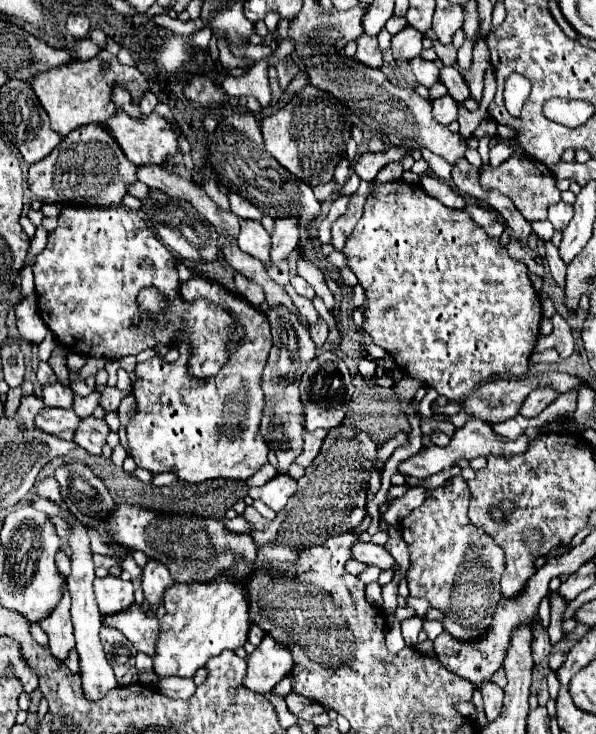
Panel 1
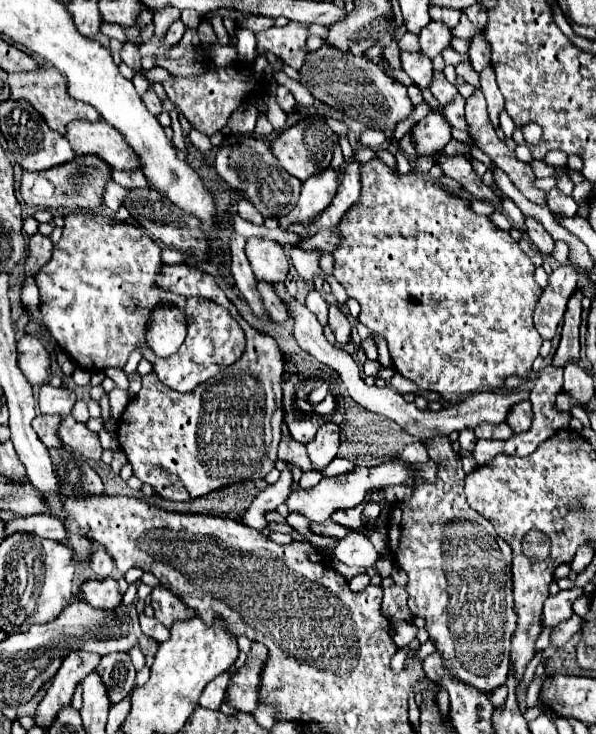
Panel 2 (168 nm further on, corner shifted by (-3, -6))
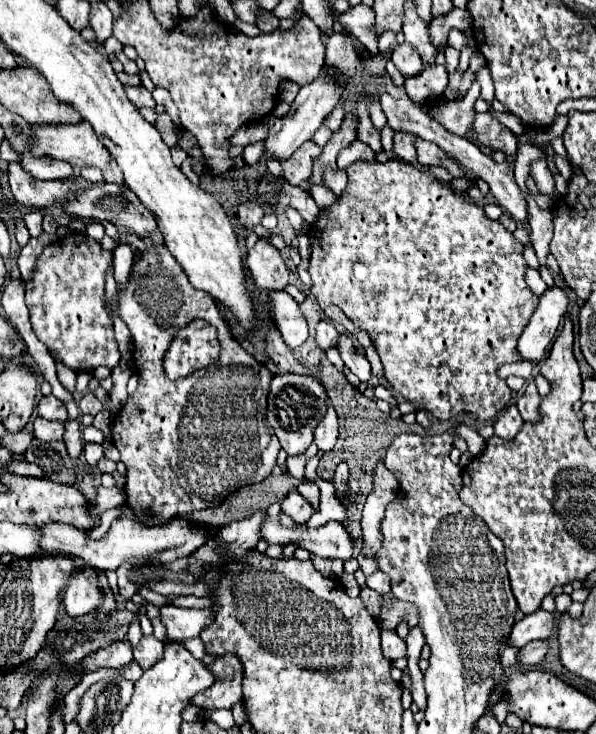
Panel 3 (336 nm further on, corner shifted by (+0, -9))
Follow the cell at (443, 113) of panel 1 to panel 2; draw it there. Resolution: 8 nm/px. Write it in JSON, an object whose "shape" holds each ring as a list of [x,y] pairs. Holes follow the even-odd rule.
{"shape":[[[429,111],[427,117],[411,129],[411,141],[417,155],[433,155],[451,141],[451,125],[439,111]]]}

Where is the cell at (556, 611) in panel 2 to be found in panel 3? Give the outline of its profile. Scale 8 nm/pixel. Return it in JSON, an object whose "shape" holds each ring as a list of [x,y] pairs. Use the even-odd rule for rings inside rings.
{"shape":[[[536,610],[534,614],[524,616],[512,628],[512,634],[508,640],[510,646],[524,648],[532,640],[548,638],[556,628],[556,620],[558,620],[558,612],[546,612],[546,610]]]}

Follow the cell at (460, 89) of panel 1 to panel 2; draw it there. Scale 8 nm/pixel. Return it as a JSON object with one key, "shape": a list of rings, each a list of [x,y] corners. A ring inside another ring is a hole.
{"shape":[[[435,71],[435,73],[433,73],[433,81],[431,81],[429,89],[431,89],[433,97],[435,97],[443,107],[457,95],[457,87],[451,85],[441,71]]]}

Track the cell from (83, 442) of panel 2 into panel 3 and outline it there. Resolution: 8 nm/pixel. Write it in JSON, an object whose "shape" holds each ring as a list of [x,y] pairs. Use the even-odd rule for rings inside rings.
{"shape":[[[36,418],[34,420],[34,436],[42,442],[64,440],[64,424],[62,422],[50,422],[44,418]]]}

